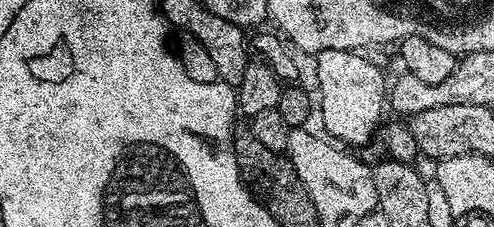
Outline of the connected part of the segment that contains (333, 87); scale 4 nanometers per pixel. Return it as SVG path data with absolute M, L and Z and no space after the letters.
M323 49L315 54L318 63L318 117L320 113L324 120L323 132L348 147L364 145L368 140L371 142L381 124L384 109L386 113L384 73L364 56L368 55L350 49Z

